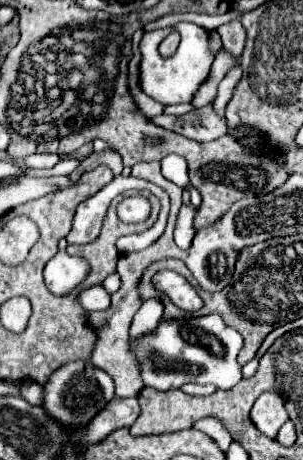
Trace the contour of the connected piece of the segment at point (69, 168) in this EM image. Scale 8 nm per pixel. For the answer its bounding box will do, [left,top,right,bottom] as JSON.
[29,158,81,176]

